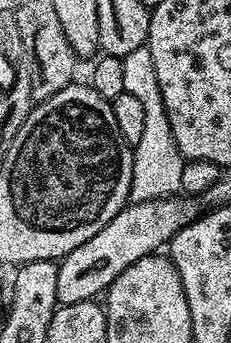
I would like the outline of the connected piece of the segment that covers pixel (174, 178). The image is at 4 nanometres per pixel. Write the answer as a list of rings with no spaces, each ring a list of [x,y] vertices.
[[[143,46],[132,50],[132,54],[121,57],[121,62],[126,92],[136,94],[136,98],[144,102],[144,135],[140,137],[138,144],[133,145],[134,161],[132,162],[130,200],[159,200],[161,196],[173,196],[181,189],[178,187],[182,184],[182,175],[185,174],[187,165],[176,146],[168,122],[168,114],[160,98],[160,82],[156,82],[152,54],[149,48]]]

